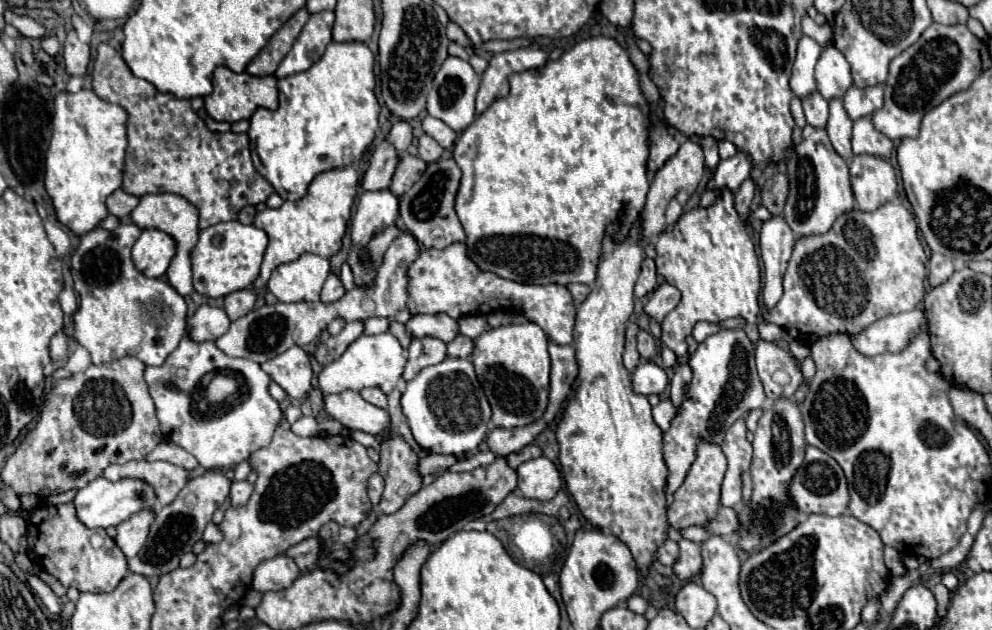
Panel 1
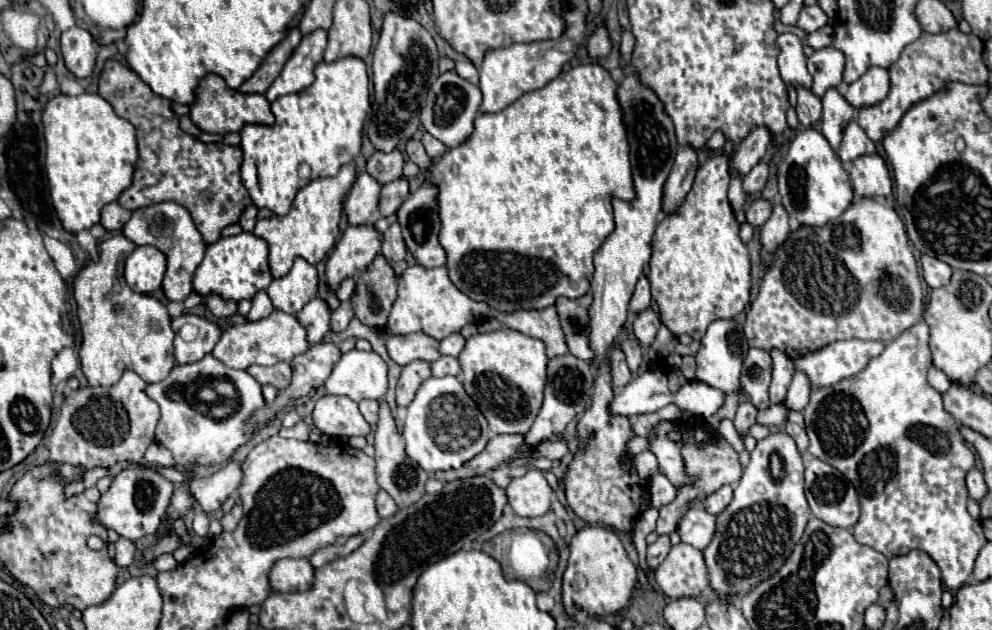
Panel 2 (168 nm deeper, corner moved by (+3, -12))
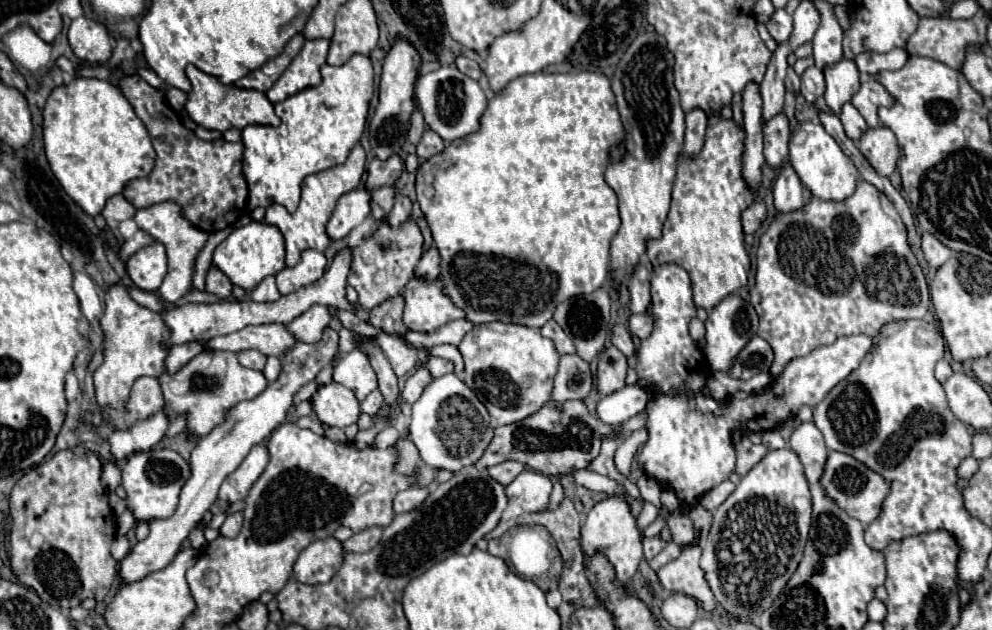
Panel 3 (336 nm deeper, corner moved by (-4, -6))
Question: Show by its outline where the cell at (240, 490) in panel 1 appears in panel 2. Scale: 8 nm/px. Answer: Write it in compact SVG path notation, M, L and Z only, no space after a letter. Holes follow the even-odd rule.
M234 505L234 509L230 511L230 513L226 513L224 517L222 517L222 527L224 527L224 531L232 531L236 525L238 525L238 521L240 521L240 517L242 517L242 507L240 505Z

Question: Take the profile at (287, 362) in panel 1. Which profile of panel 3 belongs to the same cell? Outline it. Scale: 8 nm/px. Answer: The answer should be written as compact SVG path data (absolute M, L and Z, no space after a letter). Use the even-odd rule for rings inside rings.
M239 351L237 359L241 365L249 367L249 369L257 369L261 371L265 367L265 355L259 351Z

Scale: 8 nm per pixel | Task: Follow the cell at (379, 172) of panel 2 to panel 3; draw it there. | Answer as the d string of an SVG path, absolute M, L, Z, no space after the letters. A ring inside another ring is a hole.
M391 155L387 161L373 159L369 169L367 169L365 189L367 191L375 191L379 187L393 185L399 179L401 173L403 173L403 161L401 161L399 155Z

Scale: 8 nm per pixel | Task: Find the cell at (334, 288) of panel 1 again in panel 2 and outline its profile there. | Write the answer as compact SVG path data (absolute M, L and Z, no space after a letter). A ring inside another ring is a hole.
M314 297L308 305L304 305L304 309L296 315L296 319L306 327L308 331L308 341L312 345L320 343L324 339L324 335L330 331L330 307L324 299Z

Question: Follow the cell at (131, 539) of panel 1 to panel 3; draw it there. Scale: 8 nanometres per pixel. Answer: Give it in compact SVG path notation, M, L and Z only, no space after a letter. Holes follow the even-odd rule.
M115 537L113 545L111 545L111 555L115 561L121 561L125 555L129 553L129 541L127 537Z

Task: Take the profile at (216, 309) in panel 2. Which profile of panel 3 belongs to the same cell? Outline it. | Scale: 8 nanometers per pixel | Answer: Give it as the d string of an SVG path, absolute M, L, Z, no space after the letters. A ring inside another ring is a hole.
M213 265L207 273L207 279L205 279L205 291L227 299L227 297L231 297L231 281L227 279L227 275L223 275L223 271L219 271Z

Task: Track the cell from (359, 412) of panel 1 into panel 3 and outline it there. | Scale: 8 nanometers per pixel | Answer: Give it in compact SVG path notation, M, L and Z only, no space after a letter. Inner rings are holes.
M335 381L319 385L317 391L311 395L311 405L321 423L339 429L357 423L361 413L359 401L355 399L353 391Z

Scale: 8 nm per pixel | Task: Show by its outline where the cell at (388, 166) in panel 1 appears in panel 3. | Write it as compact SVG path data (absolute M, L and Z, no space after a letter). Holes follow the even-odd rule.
M355 189L343 195L327 223L327 235L331 241L343 239L351 229L355 229L369 215L369 191Z

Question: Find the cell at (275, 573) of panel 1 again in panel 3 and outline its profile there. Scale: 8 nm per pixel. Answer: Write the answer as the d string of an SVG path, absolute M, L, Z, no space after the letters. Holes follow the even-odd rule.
M335 537L319 539L301 551L293 565L293 577L305 585L327 583L343 563L343 543Z

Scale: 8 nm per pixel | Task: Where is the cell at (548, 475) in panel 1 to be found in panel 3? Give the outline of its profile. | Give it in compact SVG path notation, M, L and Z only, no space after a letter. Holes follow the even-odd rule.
M525 469L515 477L511 485L505 487L505 491L509 499L515 499L523 507L523 511L527 513L543 511L551 495L551 479L543 473Z

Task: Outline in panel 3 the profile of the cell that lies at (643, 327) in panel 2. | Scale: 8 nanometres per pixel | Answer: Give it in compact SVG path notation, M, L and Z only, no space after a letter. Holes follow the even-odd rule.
M631 315L629 317L629 331L637 339L645 339L653 329L653 319L649 315Z

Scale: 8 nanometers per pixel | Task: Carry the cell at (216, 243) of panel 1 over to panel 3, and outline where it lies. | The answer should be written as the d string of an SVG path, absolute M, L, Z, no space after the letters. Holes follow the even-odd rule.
M249 223L235 229L213 253L213 265L221 269L233 285L243 287L247 293L257 287L257 283L269 275L277 275L285 267L285 239L277 227L269 223Z

